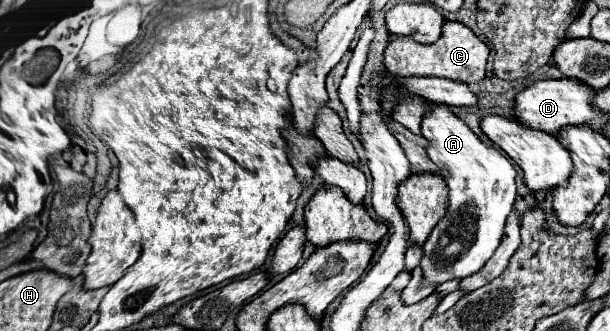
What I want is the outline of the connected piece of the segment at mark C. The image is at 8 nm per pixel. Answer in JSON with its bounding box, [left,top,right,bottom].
[383,21,491,83]

